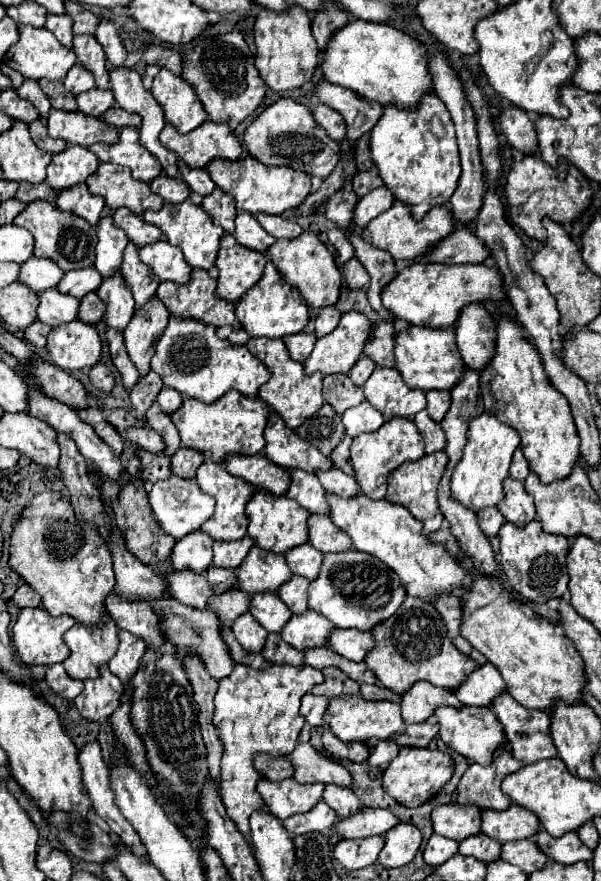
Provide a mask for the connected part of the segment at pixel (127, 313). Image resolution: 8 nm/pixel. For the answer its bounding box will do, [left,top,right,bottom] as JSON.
[97,274,135,332]

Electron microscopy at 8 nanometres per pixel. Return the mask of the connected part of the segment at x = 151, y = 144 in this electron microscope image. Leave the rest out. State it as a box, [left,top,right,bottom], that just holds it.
[111,68,179,180]

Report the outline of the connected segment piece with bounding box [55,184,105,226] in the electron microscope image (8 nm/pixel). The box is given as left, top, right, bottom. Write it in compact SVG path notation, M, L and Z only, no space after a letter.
M77 184L77 188L67 188L65 192L59 192L59 198L55 204L65 212L83 216L93 226L99 224L99 218L103 216L103 210L105 210L105 200L89 194L87 184Z

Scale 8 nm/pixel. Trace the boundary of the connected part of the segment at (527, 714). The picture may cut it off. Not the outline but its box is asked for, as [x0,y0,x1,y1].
[491,692,557,764]

